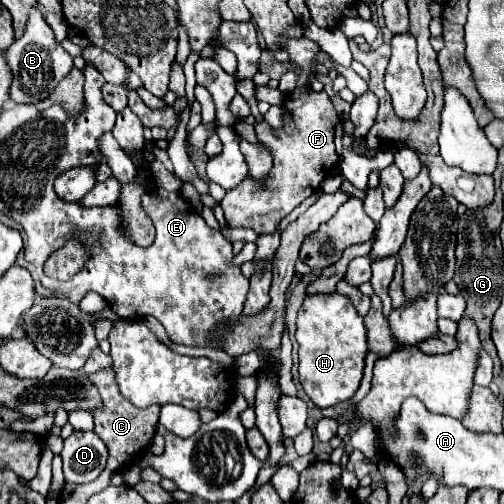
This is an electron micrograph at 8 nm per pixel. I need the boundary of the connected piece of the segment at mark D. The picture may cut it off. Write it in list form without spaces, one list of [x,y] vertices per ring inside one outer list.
[[[74,431],[62,449],[66,483],[84,485],[94,481],[106,467],[108,449],[94,431]]]

